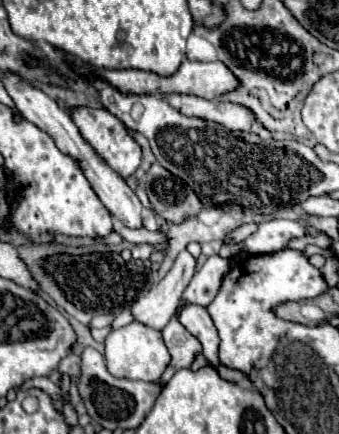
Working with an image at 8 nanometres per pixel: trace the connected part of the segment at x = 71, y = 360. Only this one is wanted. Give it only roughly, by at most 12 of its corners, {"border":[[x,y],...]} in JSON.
{"border":[[71,353],[59,363],[60,375],[79,377],[80,357]]}

